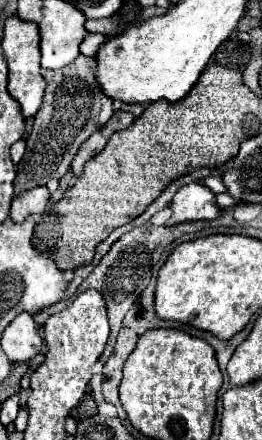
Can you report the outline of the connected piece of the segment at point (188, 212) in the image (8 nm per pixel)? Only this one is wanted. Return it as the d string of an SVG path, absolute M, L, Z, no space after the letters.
M190 182L180 188L170 200L172 216L164 226L176 226L192 220L214 220L220 214L220 208L214 202L214 192L210 192L200 182Z

